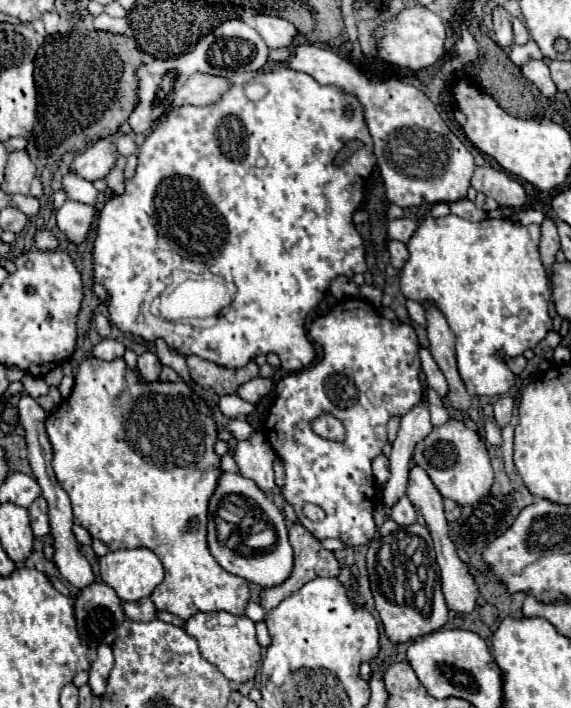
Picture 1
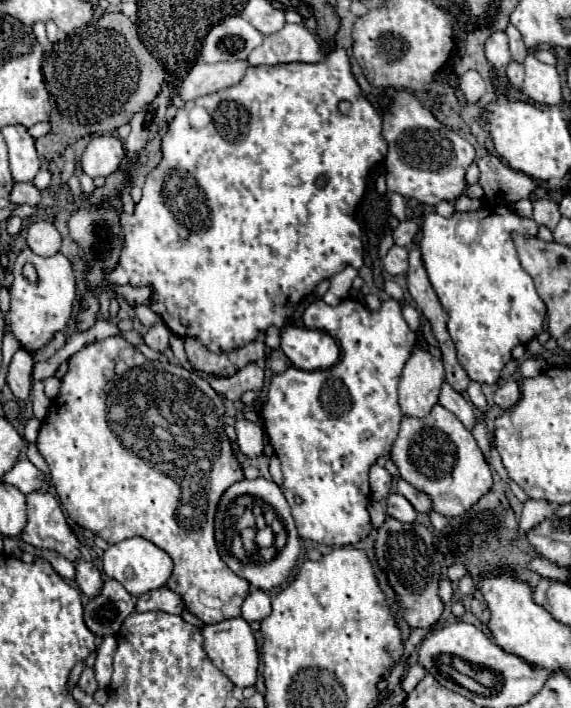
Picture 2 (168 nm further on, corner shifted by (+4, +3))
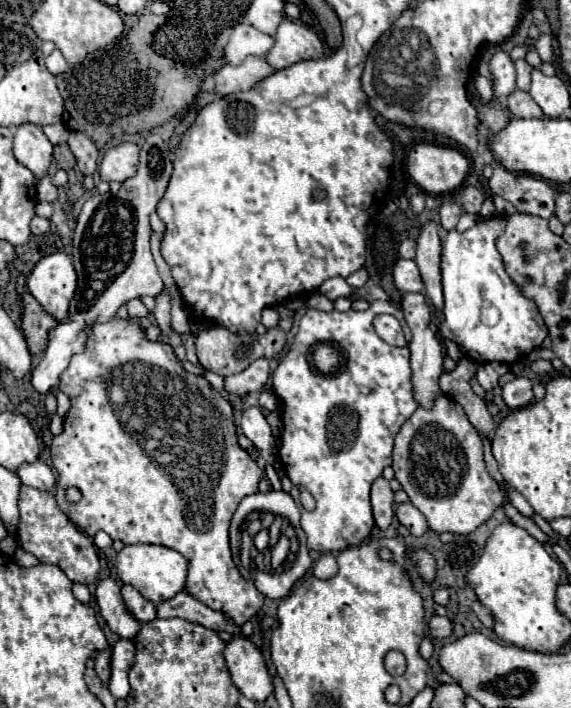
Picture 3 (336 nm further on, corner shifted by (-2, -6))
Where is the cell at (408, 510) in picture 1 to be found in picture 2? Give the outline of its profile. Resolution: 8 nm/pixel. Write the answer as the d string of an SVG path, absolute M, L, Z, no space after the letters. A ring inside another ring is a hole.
M393 492L389 498L387 498L387 514L389 516L393 516L393 518L397 518L399 522L415 522L415 516L417 516L417 512L415 512L415 508L409 504L409 500L407 498L403 498L401 494L397 494L397 492Z

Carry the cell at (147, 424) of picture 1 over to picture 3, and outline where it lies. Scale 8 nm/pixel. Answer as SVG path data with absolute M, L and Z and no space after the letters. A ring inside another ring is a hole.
M111 319L107 325L95 325L91 329L89 341L87 341L87 351L73 355L69 367L63 371L61 381L59 381L59 391L63 391L65 395L71 397L71 409L63 419L63 433L53 437L53 445L51 445L51 461L55 471L59 473L59 481L57 481L57 493L55 499L59 503L59 507L67 513L67 517L71 519L71 523L77 525L77 529L81 529L85 535L93 537L99 529L105 531L111 539L119 539L125 545L135 545L135 543L151 543L151 545L163 545L169 549L179 551L187 563L187 581L185 581L185 591L189 595L193 595L197 601L201 601L203 605L207 605L213 611L221 611L227 619L231 619L235 625L243 625L247 623L263 605L263 595L255 589L255 585L251 581L245 581L241 577L241 573L237 571L233 559L231 559L231 549L229 549L229 521L235 513L235 507L239 505L239 501L251 493L257 493L257 483L263 477L261 469L257 467L255 461L251 461L251 457L247 455L245 449L239 447L237 443L237 433L235 433L235 421L233 421L233 407L229 405L229 401L209 385L209 381L201 375L191 375L183 369L181 361L175 357L173 349L167 343L153 343L143 339L141 329L137 325L133 325L131 321L125 319ZM69 487L77 487L81 491L81 501L77 503L69 503L65 501L65 493Z

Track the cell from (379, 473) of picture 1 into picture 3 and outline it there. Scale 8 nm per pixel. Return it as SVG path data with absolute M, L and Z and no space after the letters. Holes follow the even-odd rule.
M379 477L373 481L371 487L371 505L373 505L373 517L375 525L379 529L387 529L393 519L393 497L395 493L389 487L389 481Z

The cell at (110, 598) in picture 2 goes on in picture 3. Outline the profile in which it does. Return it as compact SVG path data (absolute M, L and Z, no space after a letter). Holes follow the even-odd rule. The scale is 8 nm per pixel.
M123 585L121 587L121 595L123 595L123 603L127 607L127 611L141 623L147 623L151 619L155 619L155 605L147 599L143 599L131 585Z

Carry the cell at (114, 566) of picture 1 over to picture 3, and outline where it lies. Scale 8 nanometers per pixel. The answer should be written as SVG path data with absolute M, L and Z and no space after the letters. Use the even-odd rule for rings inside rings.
M125 545L117 555L117 575L125 585L135 587L145 599L161 603L183 591L187 561L173 549L161 545Z

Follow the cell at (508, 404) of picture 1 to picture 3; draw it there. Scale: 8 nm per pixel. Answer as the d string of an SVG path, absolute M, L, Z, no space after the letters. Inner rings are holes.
M515 377L503 387L503 401L507 403L509 409L521 409L527 407L533 401L533 391L531 391L531 379L527 377Z

